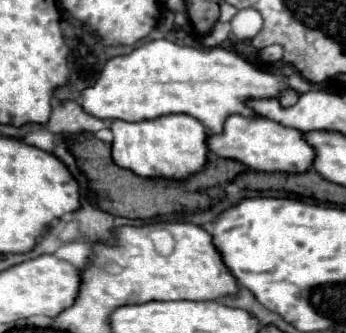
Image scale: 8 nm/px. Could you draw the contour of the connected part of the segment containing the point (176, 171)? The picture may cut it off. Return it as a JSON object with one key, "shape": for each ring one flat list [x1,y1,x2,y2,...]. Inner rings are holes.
{"shape":[[168,114,154,120,142,122,124,122,114,120,110,124,114,132,112,158,118,166,132,170,144,178,170,178,186,180,192,174,198,174,208,162,208,130,204,124,188,114]]}

